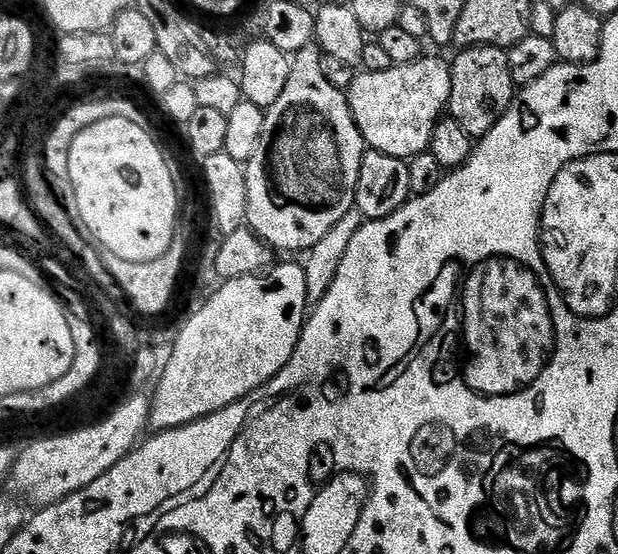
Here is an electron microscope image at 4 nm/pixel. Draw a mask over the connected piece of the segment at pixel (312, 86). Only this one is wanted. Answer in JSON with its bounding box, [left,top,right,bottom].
[245,45,368,253]

